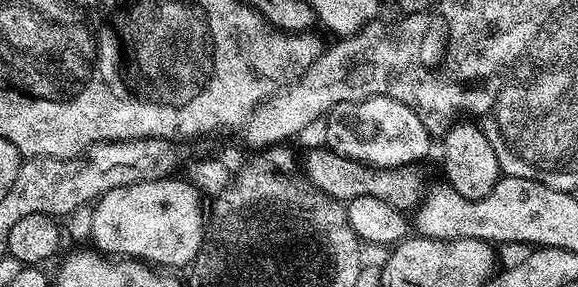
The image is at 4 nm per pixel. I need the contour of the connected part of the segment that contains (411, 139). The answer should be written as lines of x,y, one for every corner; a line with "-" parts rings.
374,95
365,101
349,101
337,105
325,116
327,123
326,146
341,157
349,157
358,163
368,163
370,167
400,167
406,163
419,163
431,151
433,137
425,129
421,117
407,102
388,95

